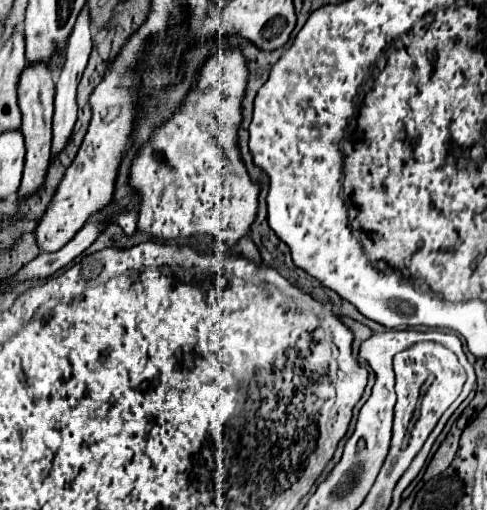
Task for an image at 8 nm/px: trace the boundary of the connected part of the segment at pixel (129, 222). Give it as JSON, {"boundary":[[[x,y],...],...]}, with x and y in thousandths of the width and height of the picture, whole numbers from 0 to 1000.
{"boundary":[[[265,410],[261,418],[240,418],[240,425],[232,425],[232,433],[240,433],[240,441],[248,441],[248,449],[261,461],[273,461],[277,441],[281,441],[281,410]]]}

